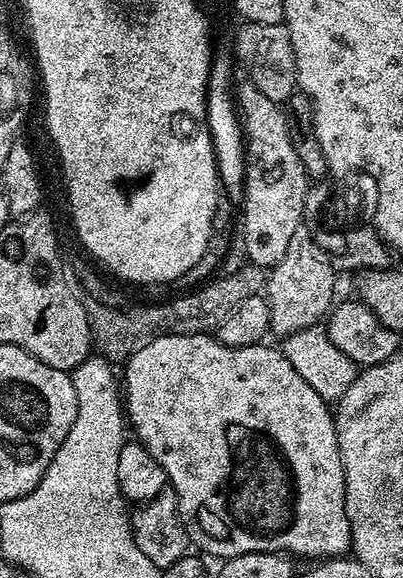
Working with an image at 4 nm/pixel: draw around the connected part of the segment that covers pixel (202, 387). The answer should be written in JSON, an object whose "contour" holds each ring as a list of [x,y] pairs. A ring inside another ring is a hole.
{"contour":[[[198,332],[192,336],[156,336],[154,340],[143,344],[125,361],[124,372],[121,372],[121,396],[125,401],[125,416],[129,421],[129,428],[135,431],[134,439],[138,443],[145,446],[145,450],[149,450],[149,454],[153,454],[153,458],[157,458],[157,462],[165,470],[169,481],[170,491],[175,492],[176,501],[179,504],[180,518],[187,529],[187,535],[190,543],[200,548],[200,553],[208,552],[211,556],[219,556],[218,558],[230,558],[240,556],[241,554],[253,554],[254,552],[277,552],[286,554],[288,557],[308,556],[311,562],[323,562],[328,558],[339,558],[344,554],[351,552],[351,527],[349,526],[349,518],[343,503],[345,502],[345,470],[341,462],[341,454],[339,453],[339,443],[337,442],[337,434],[335,433],[335,418],[332,409],[329,407],[328,401],[321,398],[321,394],[317,394],[317,390],[313,390],[313,386],[309,386],[309,382],[305,382],[305,378],[301,378],[301,374],[297,374],[297,370],[293,370],[293,366],[289,366],[289,358],[285,358],[285,354],[278,347],[270,348],[270,343],[260,342],[250,344],[244,348],[234,348],[228,344],[223,344],[214,335],[206,332]]]}

